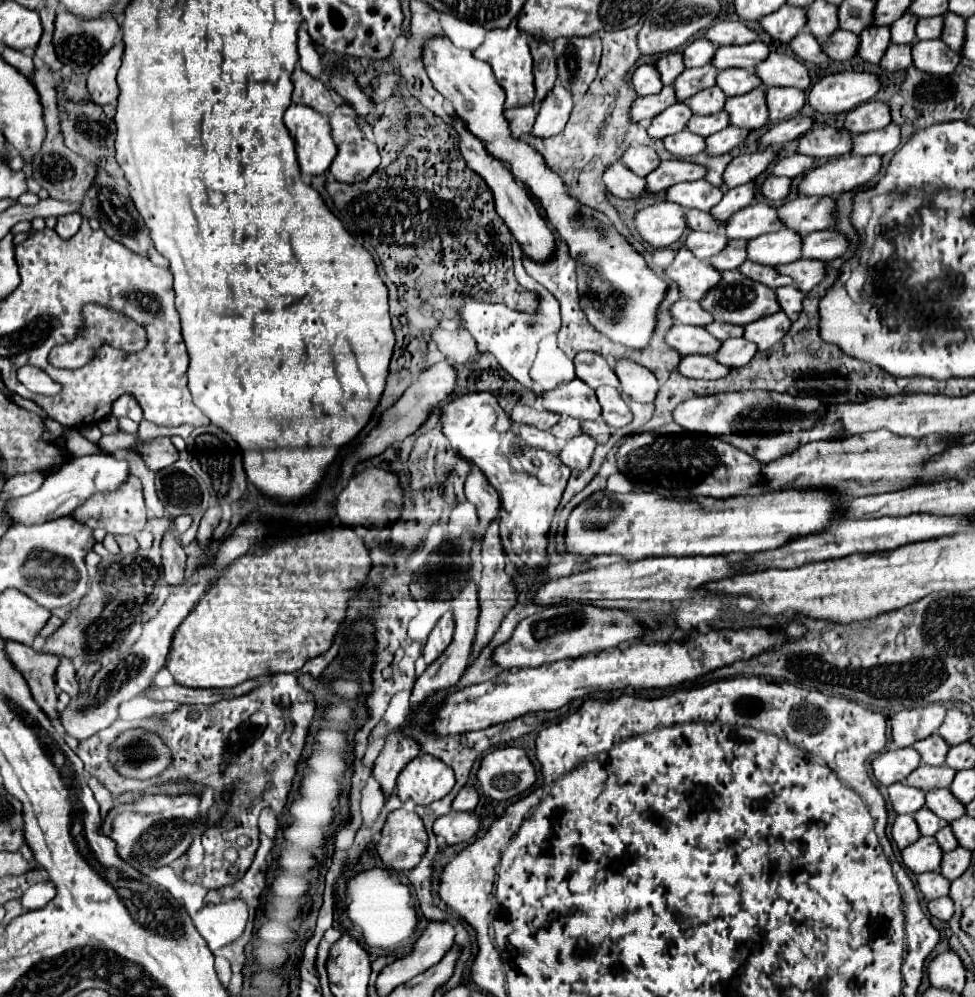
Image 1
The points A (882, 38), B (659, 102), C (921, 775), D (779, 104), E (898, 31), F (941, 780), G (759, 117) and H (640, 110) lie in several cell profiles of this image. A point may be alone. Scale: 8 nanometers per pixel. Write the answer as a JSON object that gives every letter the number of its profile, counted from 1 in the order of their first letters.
{"A":1,"B":2,"C":3,"D":4,"E":5,"F":3,"G":6,"H":2}

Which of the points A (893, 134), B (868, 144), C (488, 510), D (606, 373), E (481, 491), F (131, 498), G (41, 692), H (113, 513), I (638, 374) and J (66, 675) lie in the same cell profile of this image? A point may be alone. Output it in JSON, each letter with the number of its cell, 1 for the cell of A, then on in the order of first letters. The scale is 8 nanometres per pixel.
{"A":1,"B":1,"C":2,"D":3,"E":2,"F":4,"G":5,"H":4,"I":6,"J":7}

